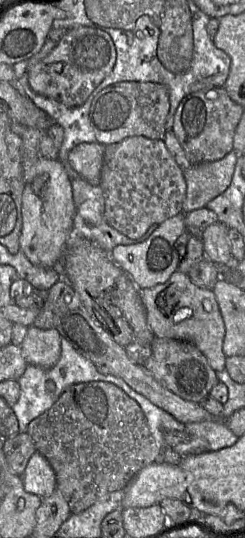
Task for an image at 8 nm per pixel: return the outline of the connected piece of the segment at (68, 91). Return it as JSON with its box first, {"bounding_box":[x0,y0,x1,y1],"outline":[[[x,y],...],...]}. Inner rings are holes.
{"bounding_box":[28,27,116,108],"outline":[[[74,27],[67,30],[49,55],[29,70],[28,83],[35,93],[76,108],[82,106],[112,72],[115,62],[116,48],[108,33],[92,27]]]}

